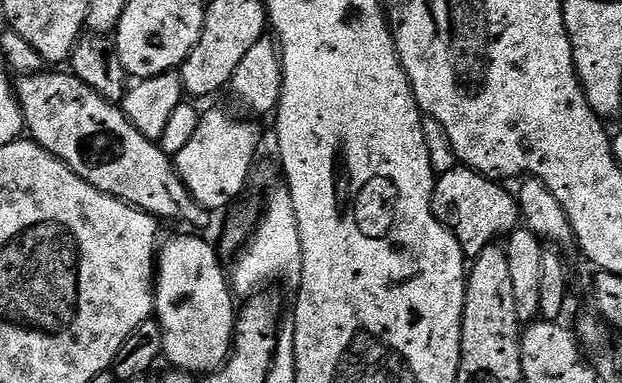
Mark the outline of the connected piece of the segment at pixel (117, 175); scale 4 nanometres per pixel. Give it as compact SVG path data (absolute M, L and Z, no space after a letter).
M45 68L37 74L23 74L17 79L16 93L18 102L22 105L22 121L28 134L30 130L29 137L33 141L44 147L53 158L59 158L69 170L76 172L100 192L121 198L159 220L171 218L174 222L191 222L198 226L208 218L207 211L202 209L182 182L171 155L165 154L157 141L144 137L126 119L121 105L109 102L73 72L61 74L58 70L61 69Z

